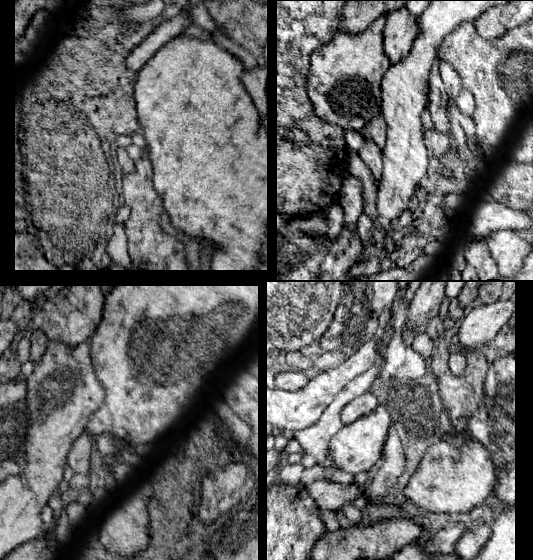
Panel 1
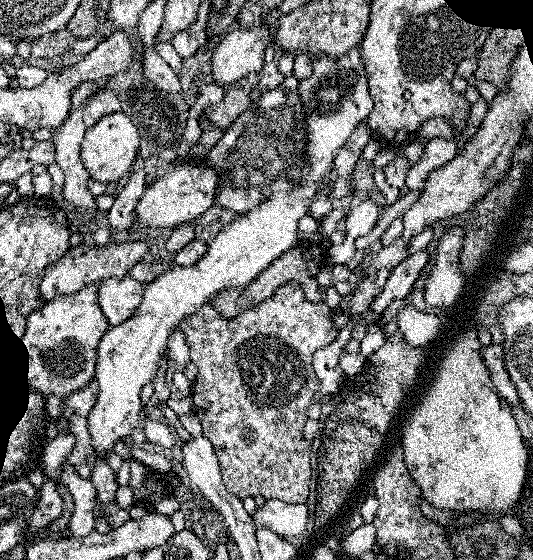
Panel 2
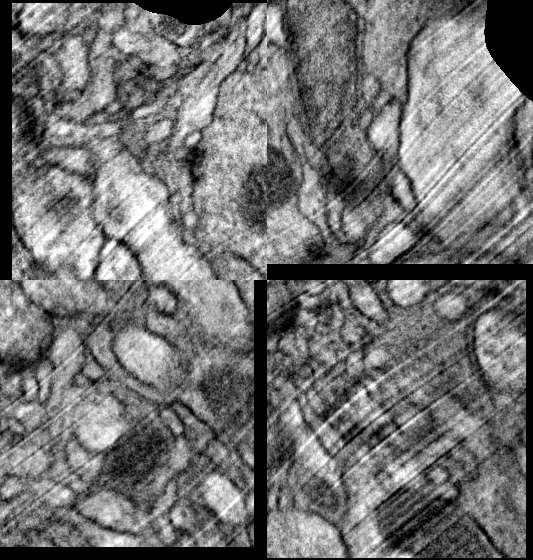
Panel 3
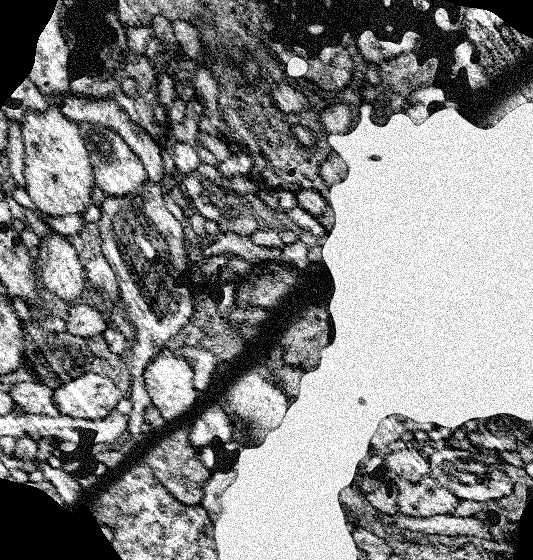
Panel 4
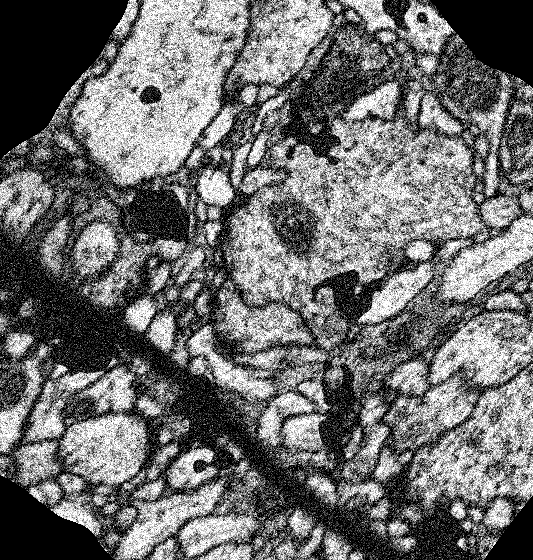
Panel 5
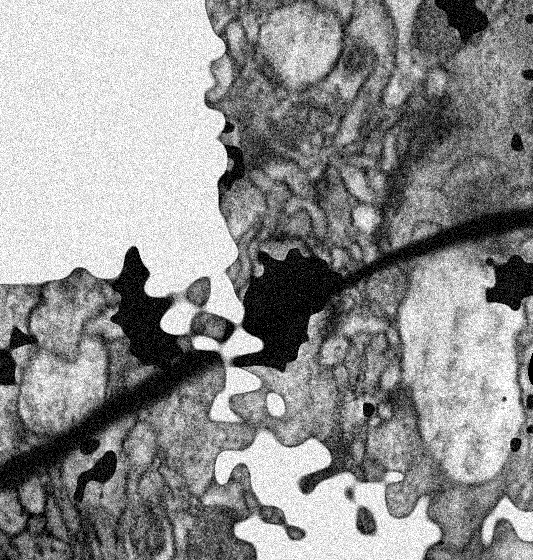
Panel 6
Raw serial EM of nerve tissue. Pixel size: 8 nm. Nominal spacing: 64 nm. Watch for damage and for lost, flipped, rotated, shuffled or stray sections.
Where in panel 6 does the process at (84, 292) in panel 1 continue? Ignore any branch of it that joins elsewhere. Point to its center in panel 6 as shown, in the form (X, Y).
(300, 47)

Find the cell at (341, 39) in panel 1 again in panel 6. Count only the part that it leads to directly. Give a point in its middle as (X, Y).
(60, 399)

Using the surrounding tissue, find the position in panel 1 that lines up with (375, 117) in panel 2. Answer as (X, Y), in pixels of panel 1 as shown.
(110, 411)

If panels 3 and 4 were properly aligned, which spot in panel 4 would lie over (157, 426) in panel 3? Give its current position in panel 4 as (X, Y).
(105, 353)

